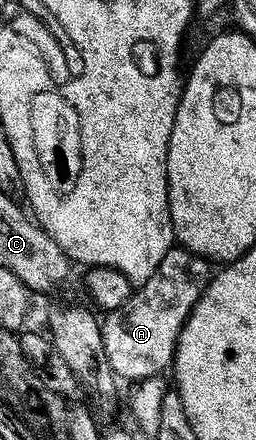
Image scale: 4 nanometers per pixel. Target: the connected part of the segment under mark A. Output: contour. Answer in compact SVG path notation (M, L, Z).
M174 246L172 249L168 250L166 256L163 257L163 260L159 262L158 268L156 268L155 272L148 277L147 281L141 283L139 288L133 291L133 294L128 298L126 304L120 306L118 309L107 311L105 313L105 316L101 321L103 351L106 352L106 360L109 361L111 370L114 371L118 378L126 378L130 380L129 382L137 382L144 378L157 377L164 372L162 370L167 365L169 367L173 363L173 360L175 359L177 338L181 334L181 329L185 324L185 320L188 319L189 313L193 310L194 304L200 299L201 292L204 291L210 281L212 270L211 267L209 269L208 266L210 267L210 264L207 259L202 258L196 253L192 253L184 247Z

